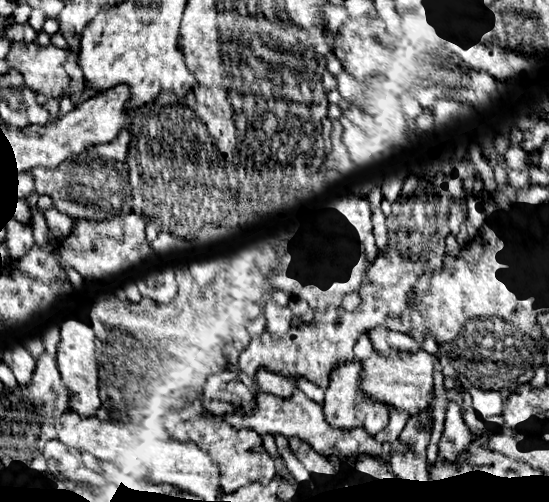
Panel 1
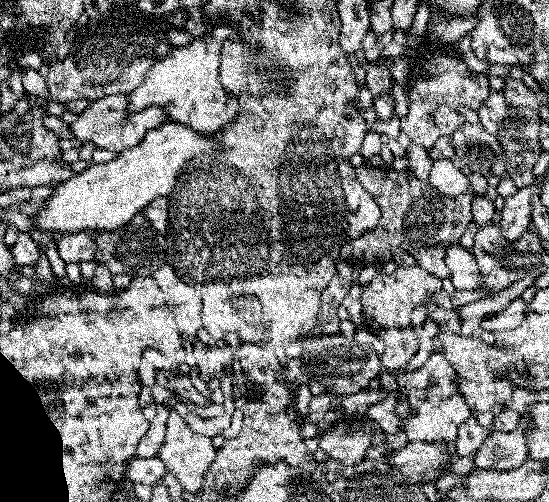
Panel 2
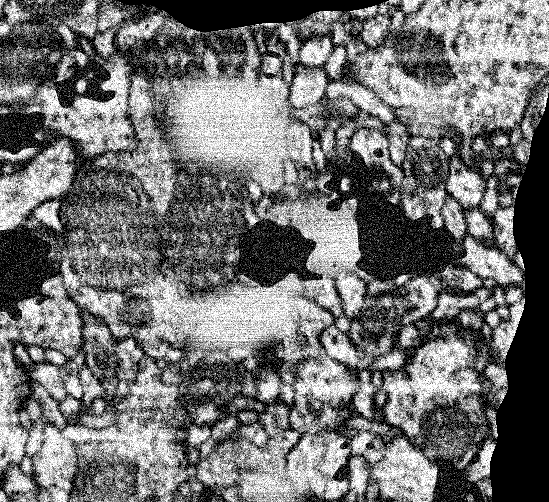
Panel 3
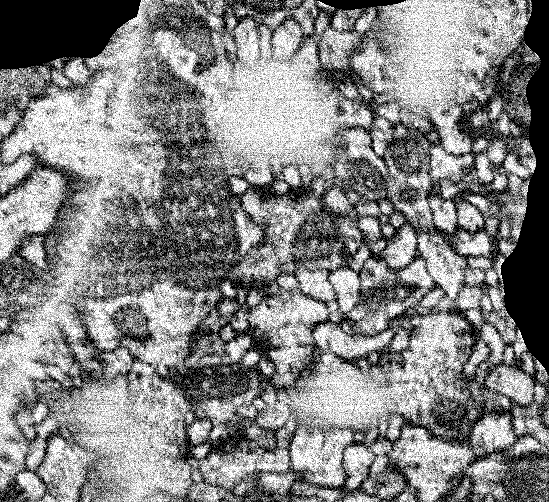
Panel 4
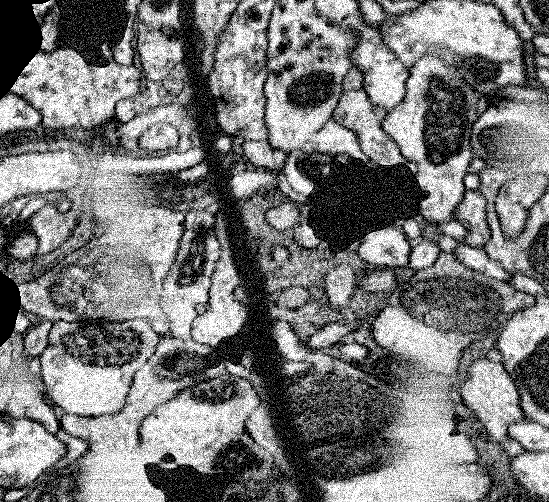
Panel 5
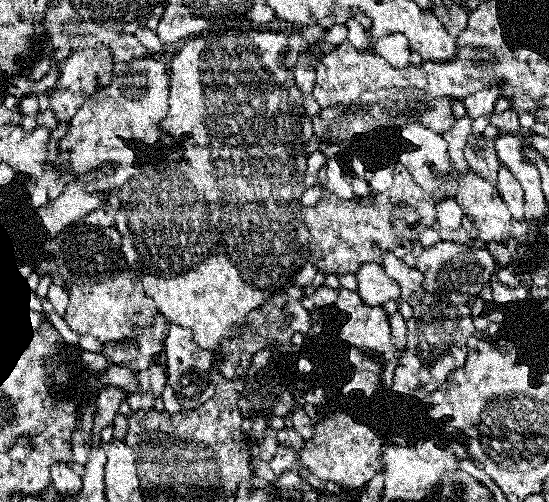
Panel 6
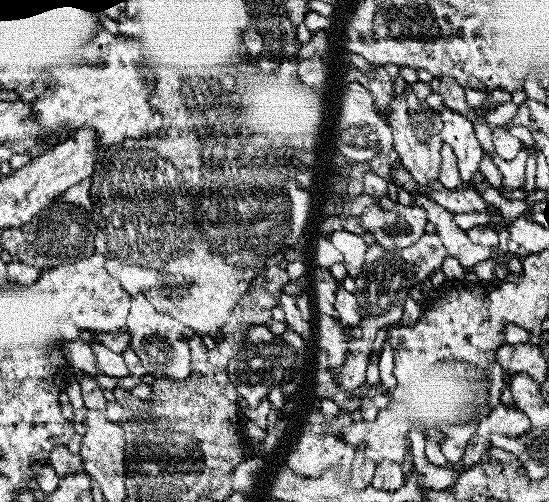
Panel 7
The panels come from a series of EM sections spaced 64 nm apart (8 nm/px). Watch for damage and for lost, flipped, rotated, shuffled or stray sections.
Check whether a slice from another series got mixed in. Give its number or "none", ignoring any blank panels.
5

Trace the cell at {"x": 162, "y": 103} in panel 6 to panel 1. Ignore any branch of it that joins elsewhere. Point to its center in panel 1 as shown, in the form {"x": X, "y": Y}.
{"x": 139, "y": 42}

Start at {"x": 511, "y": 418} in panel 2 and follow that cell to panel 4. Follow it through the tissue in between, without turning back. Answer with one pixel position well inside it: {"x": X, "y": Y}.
{"x": 382, "y": 448}

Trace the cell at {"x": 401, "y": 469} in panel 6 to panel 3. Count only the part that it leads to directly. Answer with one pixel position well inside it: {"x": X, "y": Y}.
{"x": 407, "y": 477}

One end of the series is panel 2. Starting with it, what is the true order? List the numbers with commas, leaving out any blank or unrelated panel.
2, 4, 3, 7, 1, 6

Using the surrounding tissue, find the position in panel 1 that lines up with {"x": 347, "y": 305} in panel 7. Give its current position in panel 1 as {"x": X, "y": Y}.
{"x": 384, "y": 237}

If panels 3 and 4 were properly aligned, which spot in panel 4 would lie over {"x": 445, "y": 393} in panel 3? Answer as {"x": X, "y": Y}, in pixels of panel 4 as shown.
{"x": 441, "y": 378}

